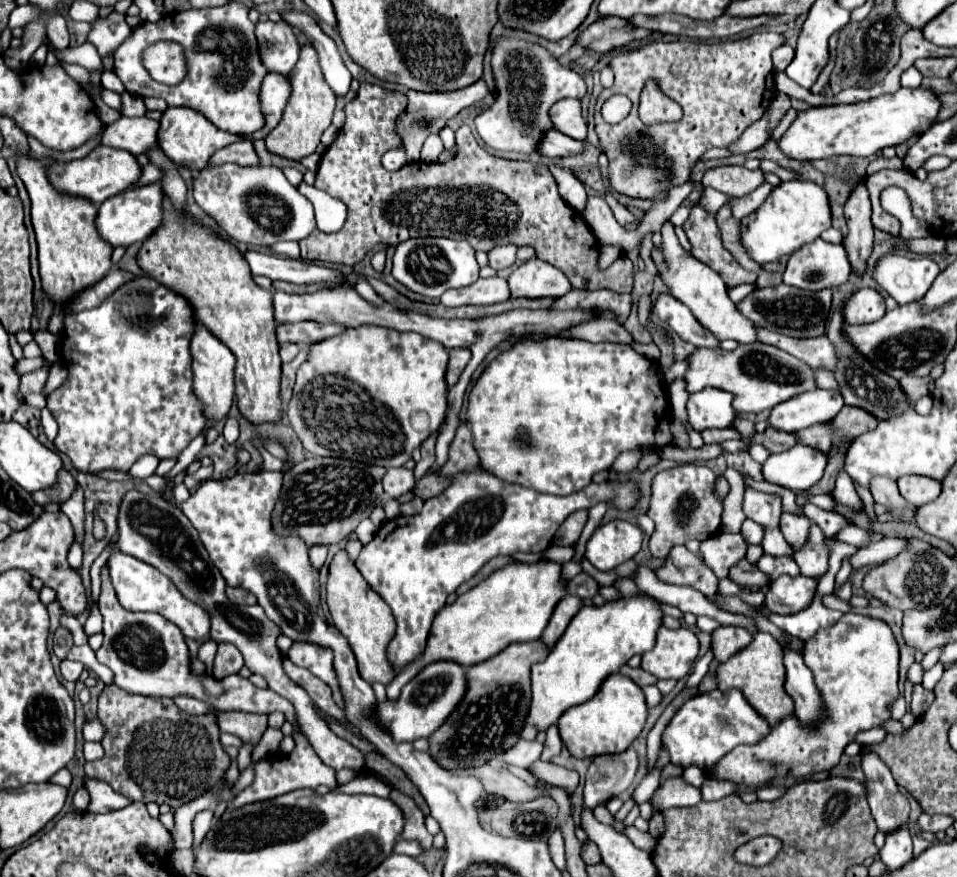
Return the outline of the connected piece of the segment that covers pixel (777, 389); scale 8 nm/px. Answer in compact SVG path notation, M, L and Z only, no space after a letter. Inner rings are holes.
M761 342L741 344L737 350L711 350L711 348L695 348L689 356L689 370L685 372L685 388L689 394L699 392L703 388L719 388L733 394L733 408L743 412L761 412L765 408L773 408L801 392L815 390L813 368L805 362L793 358L791 354Z

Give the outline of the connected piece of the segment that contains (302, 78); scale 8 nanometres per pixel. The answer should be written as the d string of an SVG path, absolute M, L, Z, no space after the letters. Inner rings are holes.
M313 46L301 48L299 62L291 70L289 80L293 86L291 98L285 106L279 126L273 132L269 132L269 136L265 138L265 146L271 154L277 154L289 160L301 160L315 152L315 148L321 142L321 134L331 126L331 118L335 110L335 94L323 78L323 72L317 60L317 50L313 50Z

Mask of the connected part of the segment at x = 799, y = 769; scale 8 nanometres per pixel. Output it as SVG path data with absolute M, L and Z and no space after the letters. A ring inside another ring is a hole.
M853 612L843 614L843 618L837 624L833 624L829 630L819 630L813 638L809 638L809 642L803 642L803 658L815 676L815 684L821 694L827 718L823 718L815 726L803 726L795 714L791 714L789 718L783 718L781 724L771 726L769 734L761 742L753 746L737 746L733 752L729 752L725 760L717 764L717 770L713 770L713 774L707 774L709 778L733 782L737 786L735 794L741 796L747 792L757 792L757 790L767 788L773 778L805 776L811 772L831 770L839 764L843 748L853 740L857 732L881 726L881 722L889 718L889 704L899 696L899 690L897 690L899 646L891 628L885 622L869 618L869 616L853 614Z

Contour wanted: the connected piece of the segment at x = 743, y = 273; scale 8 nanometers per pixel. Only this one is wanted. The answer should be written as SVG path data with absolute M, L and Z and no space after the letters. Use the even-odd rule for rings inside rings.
M693 206L689 218L683 222L683 230L693 246L693 256L715 270L729 288L739 284L755 284L757 274L741 268L723 248L715 214L707 212L703 206Z

